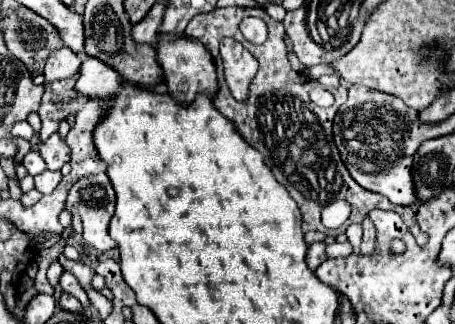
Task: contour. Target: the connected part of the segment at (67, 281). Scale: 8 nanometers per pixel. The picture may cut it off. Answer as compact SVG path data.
M63 273L61 275L61 281L59 281L59 285L61 285L61 289L63 291L67 291L67 293L71 293L71 295L75 295L79 301L81 301L81 305L89 305L89 299L87 299L87 293L83 291L83 287L79 285L79 281L71 275L71 273Z

